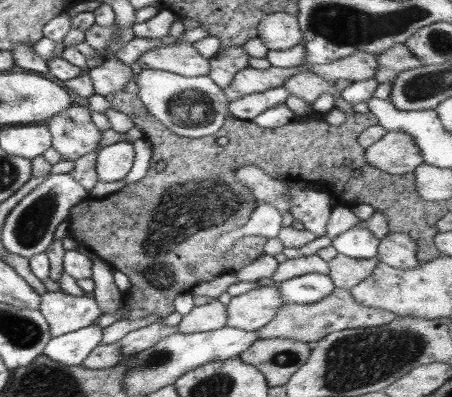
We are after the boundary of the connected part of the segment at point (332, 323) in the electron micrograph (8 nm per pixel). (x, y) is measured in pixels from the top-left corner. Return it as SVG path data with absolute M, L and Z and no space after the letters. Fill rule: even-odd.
M335 288L330 296L326 296L326 298L322 298L316 303L284 304L278 309L276 316L268 324L256 330L256 332L258 339L287 338L313 345L316 341L324 339L331 332L351 328L379 327L392 322L394 317L395 314L392 312L360 306L350 296L349 290Z

